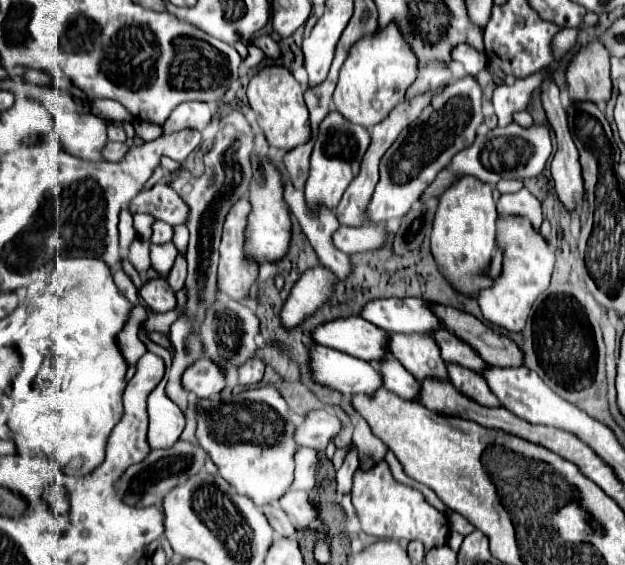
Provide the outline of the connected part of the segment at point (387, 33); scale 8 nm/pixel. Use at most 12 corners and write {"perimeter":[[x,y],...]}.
{"perimeter":[[397,24],[357,40],[335,108],[371,130],[405,98],[419,60]]}

